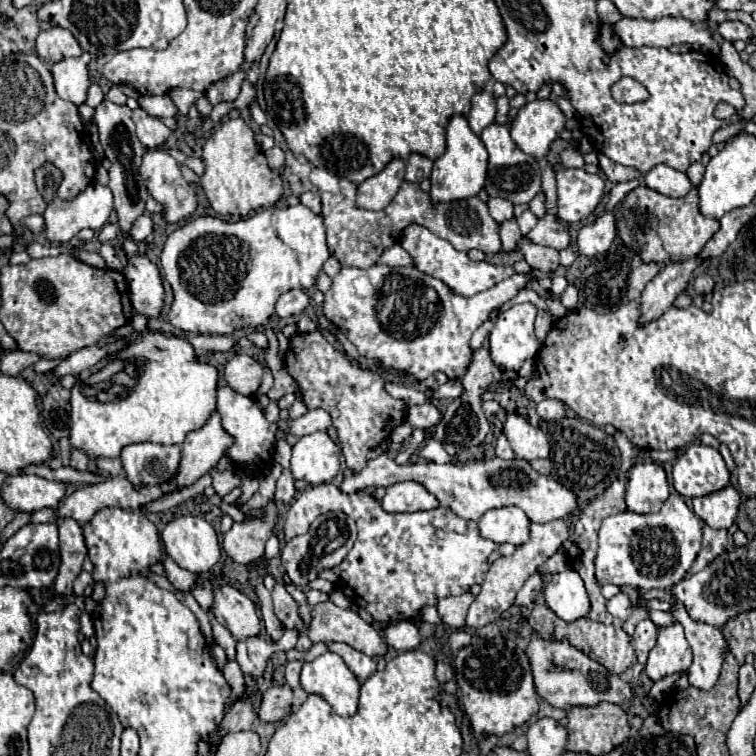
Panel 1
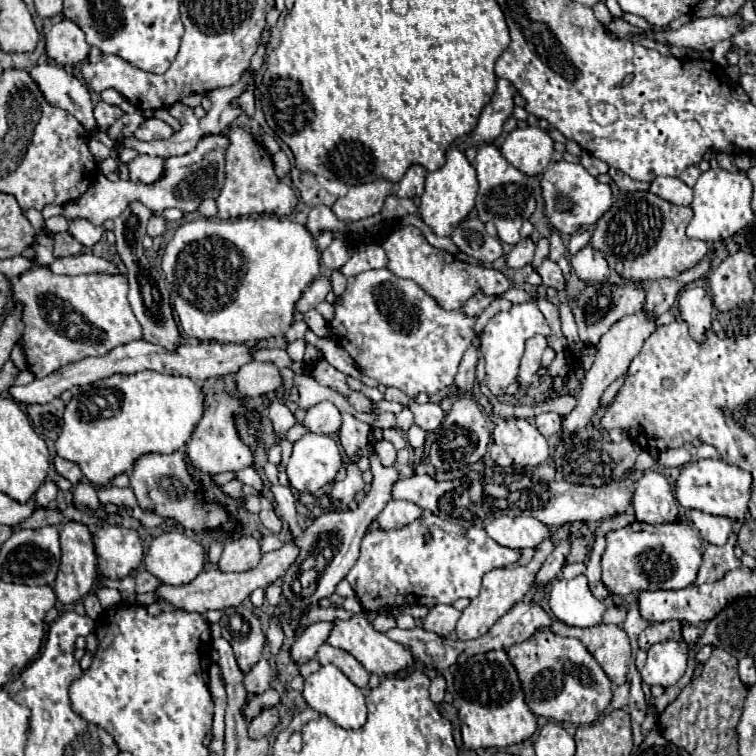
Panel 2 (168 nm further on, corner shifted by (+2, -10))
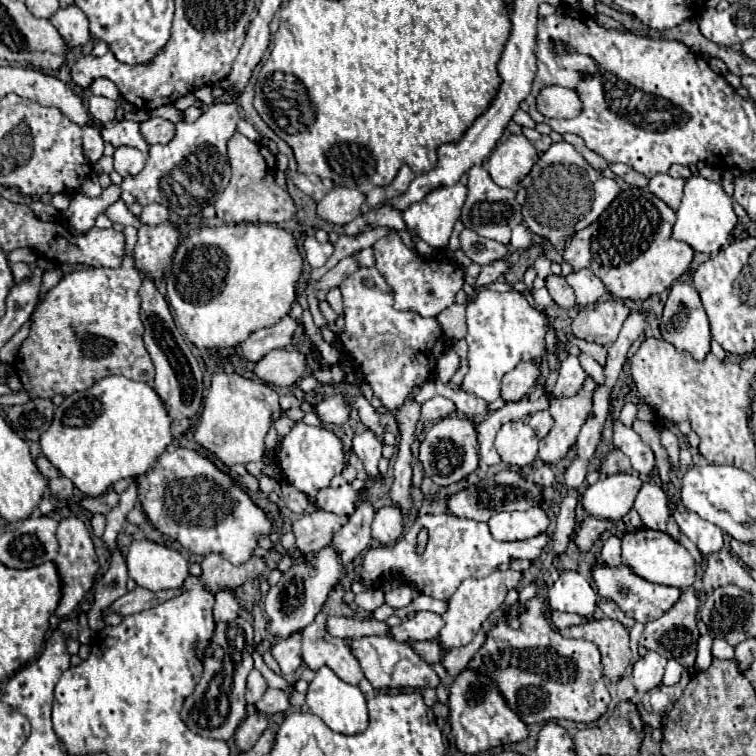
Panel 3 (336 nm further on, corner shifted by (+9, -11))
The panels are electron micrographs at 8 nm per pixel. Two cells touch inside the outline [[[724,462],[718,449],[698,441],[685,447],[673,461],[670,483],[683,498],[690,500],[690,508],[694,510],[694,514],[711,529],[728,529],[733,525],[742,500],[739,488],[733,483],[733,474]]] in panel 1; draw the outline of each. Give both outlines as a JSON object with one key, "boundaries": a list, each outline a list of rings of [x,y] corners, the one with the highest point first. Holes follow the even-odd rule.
{"boundaries":[[[[695,441],[674,459],[670,483],[686,500],[719,491],[733,483],[733,474],[724,462],[718,449]]],[[[734,483],[703,497],[690,499],[690,508],[711,529],[728,529],[735,523],[742,494]]]]}

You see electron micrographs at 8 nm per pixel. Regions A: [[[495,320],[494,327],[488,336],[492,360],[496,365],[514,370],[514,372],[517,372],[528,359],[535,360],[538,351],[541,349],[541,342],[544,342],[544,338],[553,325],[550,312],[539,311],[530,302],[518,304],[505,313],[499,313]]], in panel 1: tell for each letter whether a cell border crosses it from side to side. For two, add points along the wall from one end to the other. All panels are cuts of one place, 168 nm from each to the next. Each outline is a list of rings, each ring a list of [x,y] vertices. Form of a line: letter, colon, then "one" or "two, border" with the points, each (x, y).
A: two, border (537, 310), (533, 326), (534, 336), (540, 342)

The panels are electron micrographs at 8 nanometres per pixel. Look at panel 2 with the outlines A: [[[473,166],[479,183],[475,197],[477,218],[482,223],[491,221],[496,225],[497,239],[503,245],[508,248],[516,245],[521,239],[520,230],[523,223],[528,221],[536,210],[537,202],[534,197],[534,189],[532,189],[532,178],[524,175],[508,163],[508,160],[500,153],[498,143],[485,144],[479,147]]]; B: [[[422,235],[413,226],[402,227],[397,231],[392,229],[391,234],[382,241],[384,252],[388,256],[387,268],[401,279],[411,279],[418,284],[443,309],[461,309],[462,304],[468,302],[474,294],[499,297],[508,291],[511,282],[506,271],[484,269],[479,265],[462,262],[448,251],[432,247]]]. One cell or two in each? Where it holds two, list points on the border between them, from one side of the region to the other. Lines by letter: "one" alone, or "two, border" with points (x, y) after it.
A: one
B: one

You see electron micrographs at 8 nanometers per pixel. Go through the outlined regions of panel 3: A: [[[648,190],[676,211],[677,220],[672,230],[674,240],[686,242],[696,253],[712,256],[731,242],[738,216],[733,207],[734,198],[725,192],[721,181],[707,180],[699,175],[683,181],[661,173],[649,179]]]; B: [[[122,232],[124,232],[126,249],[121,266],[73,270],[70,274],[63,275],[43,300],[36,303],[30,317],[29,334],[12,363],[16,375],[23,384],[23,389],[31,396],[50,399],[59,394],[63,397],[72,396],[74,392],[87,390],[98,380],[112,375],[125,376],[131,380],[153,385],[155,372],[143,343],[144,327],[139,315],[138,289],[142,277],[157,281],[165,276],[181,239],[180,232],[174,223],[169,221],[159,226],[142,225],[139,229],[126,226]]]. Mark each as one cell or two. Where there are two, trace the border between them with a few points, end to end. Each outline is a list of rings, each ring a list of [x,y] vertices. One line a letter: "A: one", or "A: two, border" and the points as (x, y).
A: two, border (685, 181), (683, 195), (676, 211)
B: two, border (138, 229), (133, 249), (133, 258), (135, 267), (142, 276)

